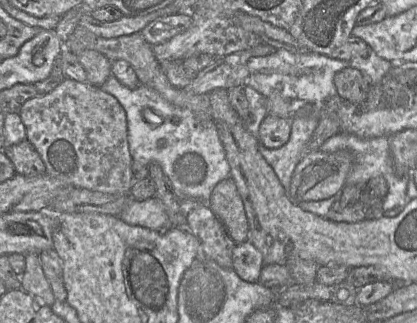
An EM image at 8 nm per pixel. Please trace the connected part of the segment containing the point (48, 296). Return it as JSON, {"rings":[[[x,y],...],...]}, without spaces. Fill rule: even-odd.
{"rings":[[[29,252],[25,255],[26,268],[21,276],[21,288],[31,296],[51,307],[55,297],[43,272],[39,253]]]}

